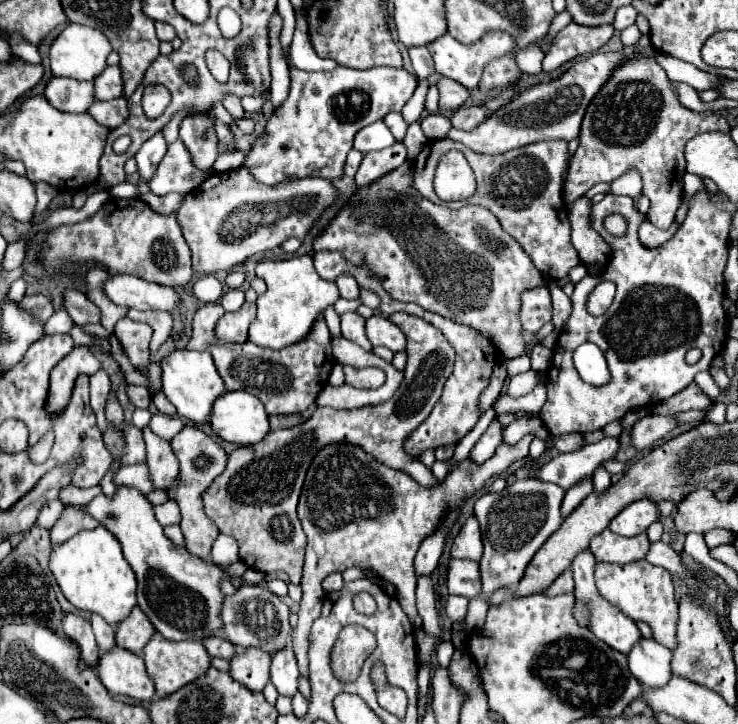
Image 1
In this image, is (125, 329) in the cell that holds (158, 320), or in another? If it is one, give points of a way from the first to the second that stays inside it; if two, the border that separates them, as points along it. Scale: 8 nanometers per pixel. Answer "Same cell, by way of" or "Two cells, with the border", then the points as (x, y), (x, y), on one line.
Two cells, with the border (127, 315), (128, 318), (135, 320), (135, 322), (145, 322), (145, 324), (149, 324), (153, 329), (153, 336), (149, 345), (150, 355)

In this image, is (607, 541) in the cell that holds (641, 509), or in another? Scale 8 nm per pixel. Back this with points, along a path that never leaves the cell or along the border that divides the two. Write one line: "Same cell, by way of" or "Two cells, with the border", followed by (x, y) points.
Two cells, with the border (608, 529), (618, 534), (618, 536), (623, 537), (637, 536), (638, 534), (641, 534), (642, 532), (646, 531)

